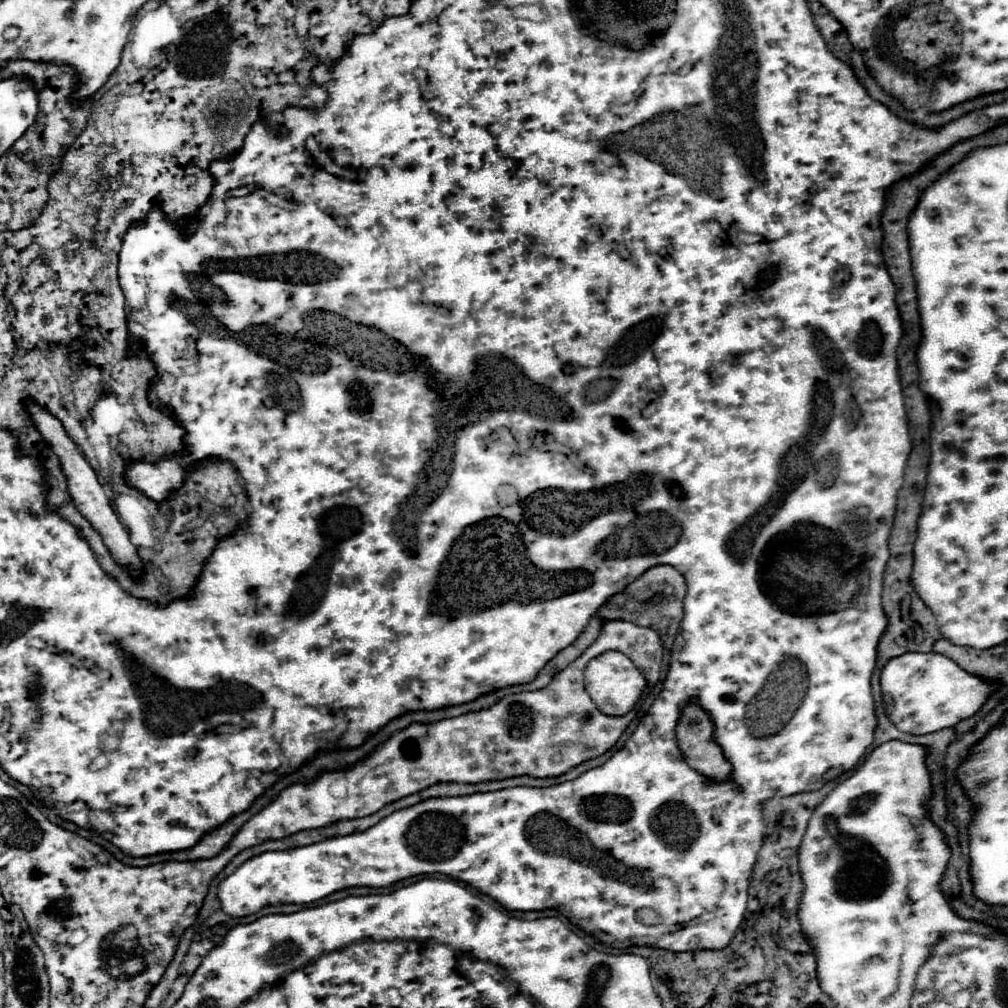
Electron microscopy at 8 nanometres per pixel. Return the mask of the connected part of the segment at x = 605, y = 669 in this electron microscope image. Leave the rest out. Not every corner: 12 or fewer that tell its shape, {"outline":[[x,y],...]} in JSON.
{"outline":[[620,651],[586,667],[586,691],[602,713],[626,715],[644,677]]}

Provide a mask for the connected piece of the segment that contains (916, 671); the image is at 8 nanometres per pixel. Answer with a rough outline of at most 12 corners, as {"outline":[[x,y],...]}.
{"outline":[[938,653],[880,675],[890,721],[924,735],[972,717],[996,683]]}

